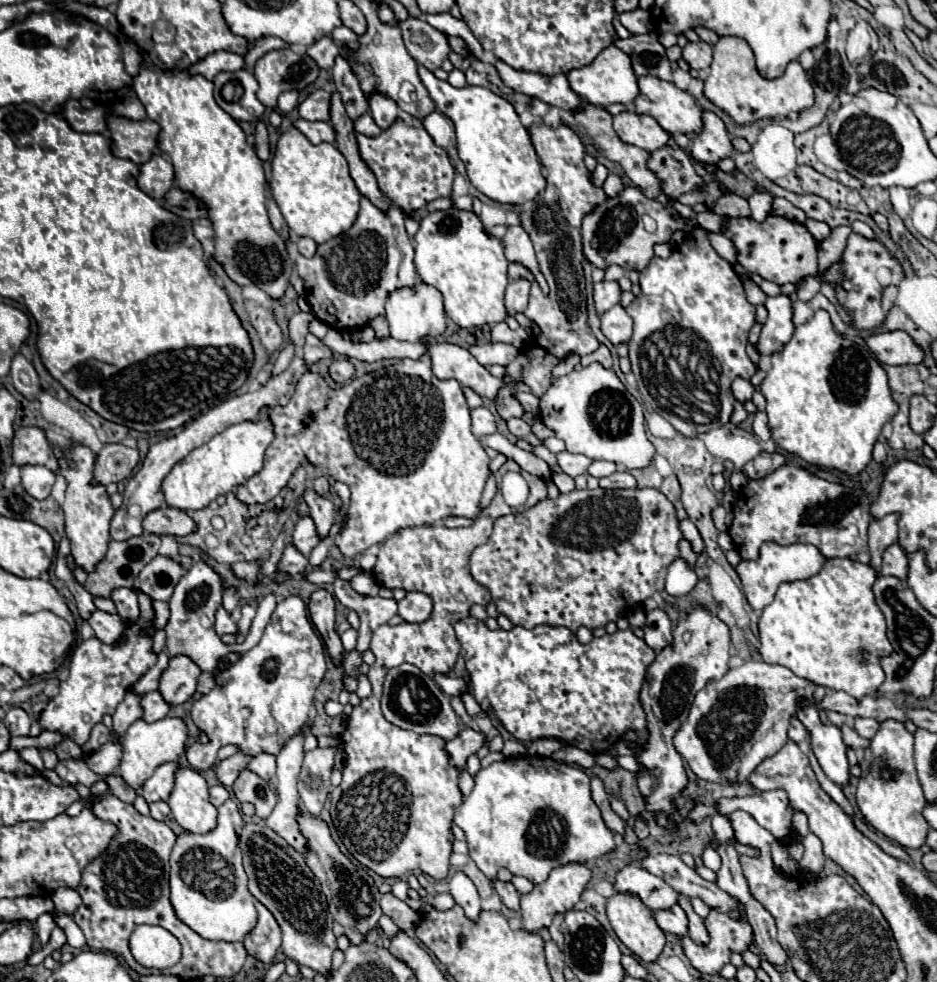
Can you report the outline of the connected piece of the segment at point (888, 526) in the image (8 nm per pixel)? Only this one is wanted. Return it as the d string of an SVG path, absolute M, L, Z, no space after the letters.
M888 514L884 518L874 518L868 528L868 546L872 554L872 566L878 570L882 562L882 552L898 540L898 520L900 514Z

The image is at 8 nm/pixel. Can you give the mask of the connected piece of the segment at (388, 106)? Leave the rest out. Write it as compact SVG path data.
M372 92L368 98L368 106L370 106L370 114L372 114L374 122L380 128L388 128L398 118L398 104L392 98L388 98L386 94Z

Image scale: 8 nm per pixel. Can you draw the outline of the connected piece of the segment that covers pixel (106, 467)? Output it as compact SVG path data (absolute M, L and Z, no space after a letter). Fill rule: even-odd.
M106 444L94 462L94 472L92 472L92 484L106 486L108 482L114 480L126 480L138 466L138 450L128 448L124 444Z

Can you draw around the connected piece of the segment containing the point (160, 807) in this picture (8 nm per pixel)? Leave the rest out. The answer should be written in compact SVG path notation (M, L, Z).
M162 802L162 804L150 804L150 816L152 816L154 820L164 822L168 814L170 814L170 808L168 808L166 802Z

